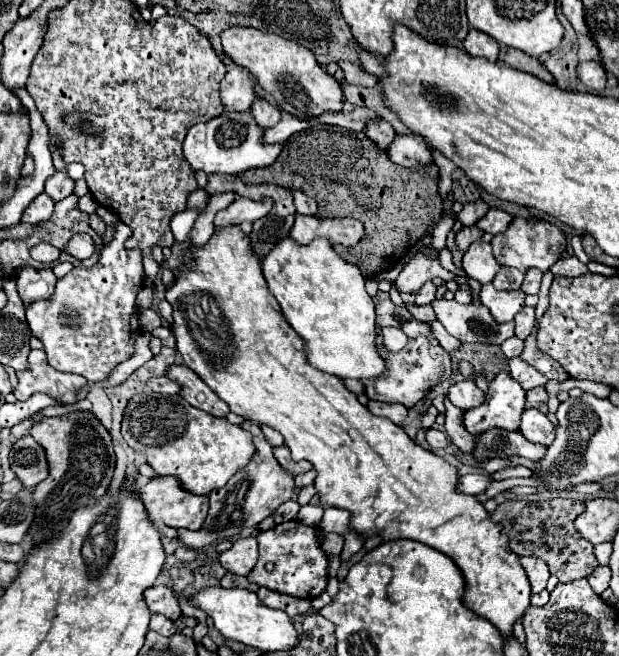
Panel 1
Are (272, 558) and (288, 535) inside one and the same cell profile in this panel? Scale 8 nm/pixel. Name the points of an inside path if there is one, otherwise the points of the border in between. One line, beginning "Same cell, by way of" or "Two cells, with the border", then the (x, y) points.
Same cell, by way of (270, 552)

